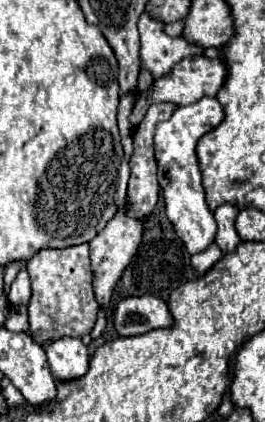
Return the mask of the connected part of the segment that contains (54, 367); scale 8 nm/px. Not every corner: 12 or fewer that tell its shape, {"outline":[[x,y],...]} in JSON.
{"outline":[[81,339],[51,341],[47,361],[57,381],[87,373],[89,353]]}

